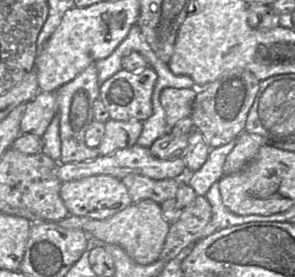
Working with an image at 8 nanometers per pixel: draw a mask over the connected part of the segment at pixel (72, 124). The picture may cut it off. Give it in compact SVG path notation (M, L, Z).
M95 62L70 82L62 85L56 91L58 115L60 118L61 156L59 163L84 162L99 156L98 147L90 148L85 144L85 133L94 120L94 103L100 96L100 84Z

